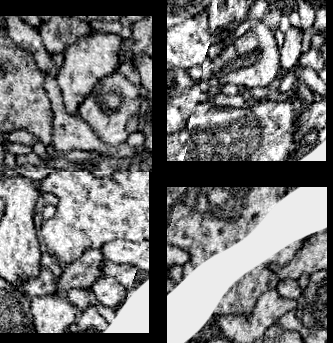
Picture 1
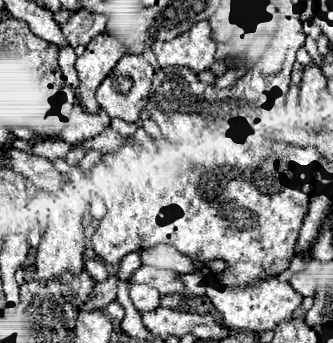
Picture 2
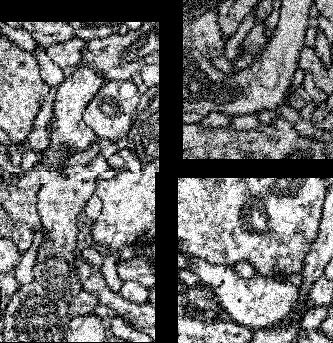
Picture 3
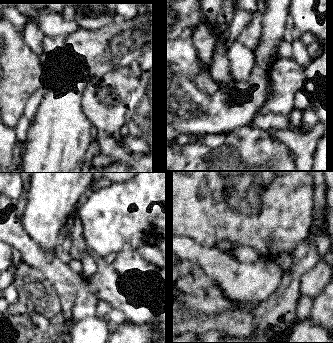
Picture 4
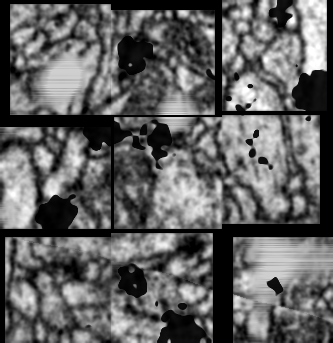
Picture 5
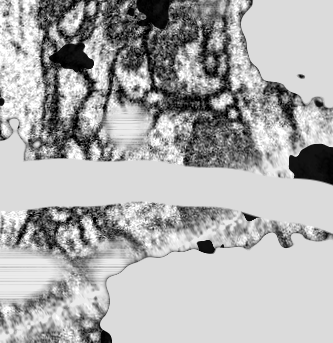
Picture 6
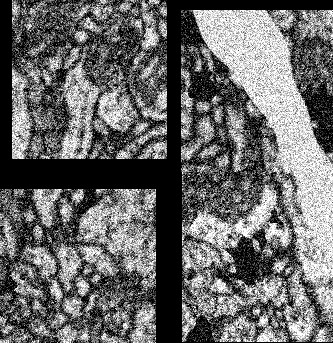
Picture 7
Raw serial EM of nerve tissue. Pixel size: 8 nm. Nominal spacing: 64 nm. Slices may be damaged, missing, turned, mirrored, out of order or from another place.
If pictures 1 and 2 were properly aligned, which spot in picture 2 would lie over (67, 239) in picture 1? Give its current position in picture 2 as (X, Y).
(111, 250)

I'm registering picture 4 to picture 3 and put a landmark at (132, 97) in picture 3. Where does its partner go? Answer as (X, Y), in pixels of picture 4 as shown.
(128, 87)

